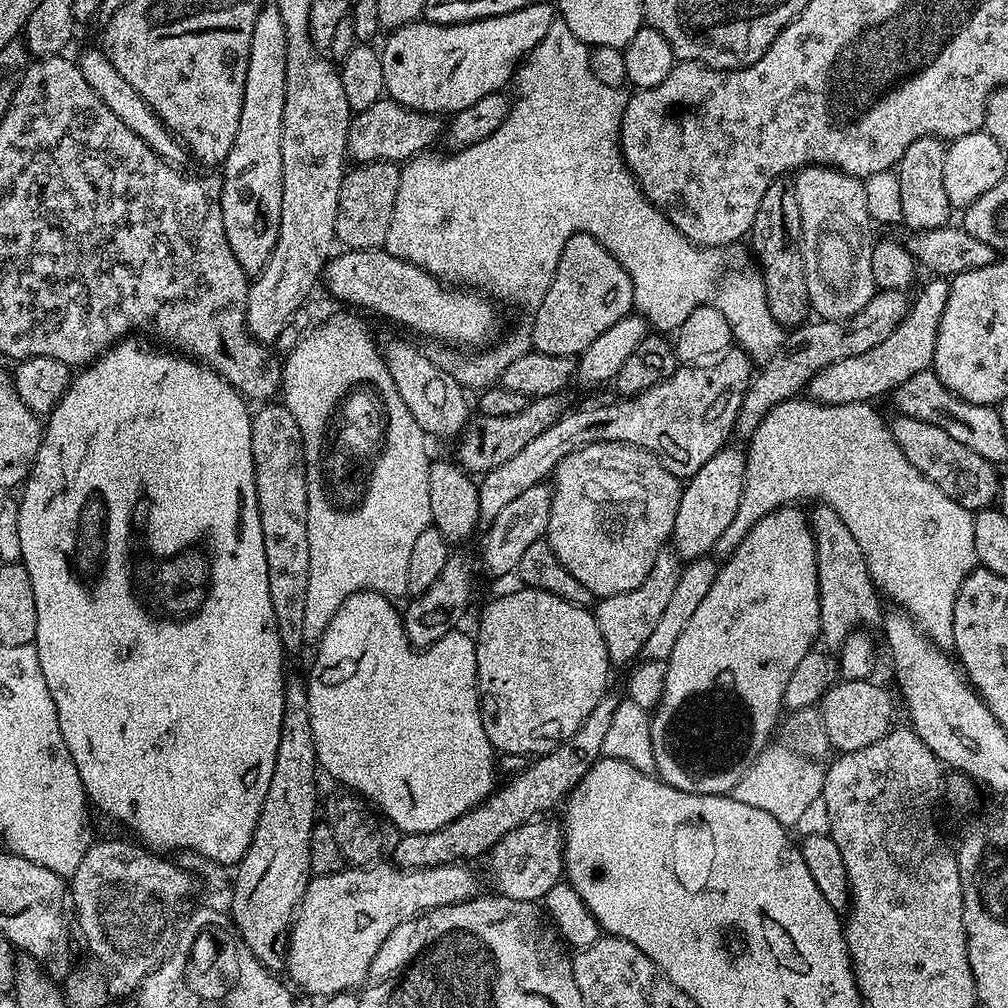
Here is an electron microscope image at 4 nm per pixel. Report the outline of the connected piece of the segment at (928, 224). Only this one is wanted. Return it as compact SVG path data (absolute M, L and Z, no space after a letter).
M923 136L918 138L902 154L896 177L898 187L902 189L903 223L909 224L909 229L928 231L931 228L943 228L949 223L948 215L954 212L952 204L946 198L944 185L944 163L946 163L946 144L938 136Z

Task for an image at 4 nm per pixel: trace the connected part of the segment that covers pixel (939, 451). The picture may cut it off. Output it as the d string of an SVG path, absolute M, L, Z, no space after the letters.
M899 414L893 415L893 417L893 420L890 420L890 429L894 442L898 442L902 454L906 454L906 458L912 463L914 470L918 470L923 476L930 478L930 482L934 482L934 486L938 486L938 490L942 490L942 494L954 498L963 508L967 508L973 514L991 509L997 503L997 465L991 464L980 454L974 454L974 450L962 446L962 442L954 442L954 438L950 438L950 434L946 434L946 430L938 430L938 426L930 426L930 422L918 422L918 418Z

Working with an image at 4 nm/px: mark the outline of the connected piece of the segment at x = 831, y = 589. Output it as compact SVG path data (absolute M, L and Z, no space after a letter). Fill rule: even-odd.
M822 503L811 509L812 537L816 543L818 562L818 590L820 591L820 636L832 647L839 649L846 637L854 632L868 630L871 624L879 625L882 619L881 597L872 583L872 575L866 566L866 558L854 542L846 522ZM877 596L877 597L876 597ZM880 599L880 600L879 600Z

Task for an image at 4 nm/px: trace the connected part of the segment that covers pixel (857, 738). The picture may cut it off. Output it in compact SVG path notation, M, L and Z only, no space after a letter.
M840 680L833 683L824 695L818 711L826 726L829 747L836 752L845 753L864 749L873 745L891 731L894 708L889 694L880 686L867 680Z

